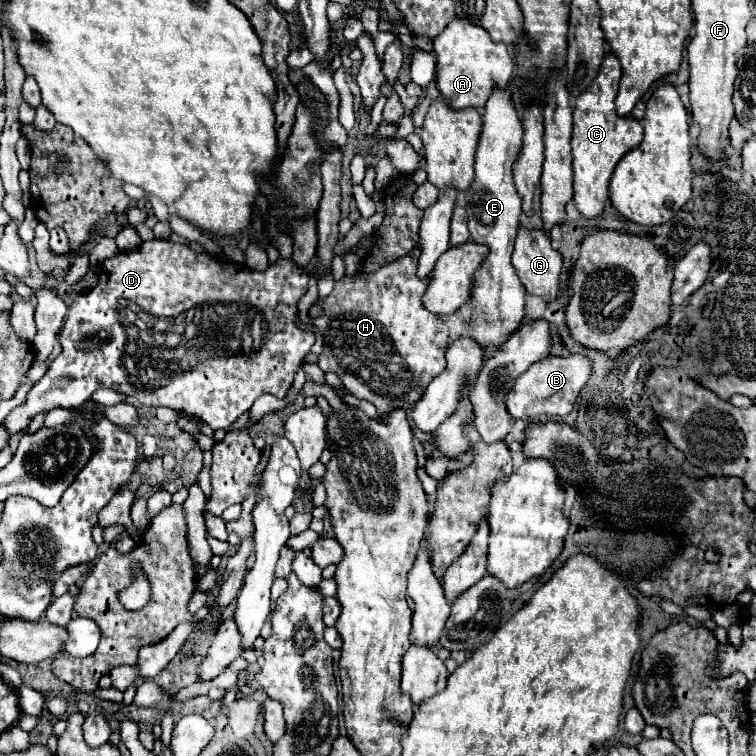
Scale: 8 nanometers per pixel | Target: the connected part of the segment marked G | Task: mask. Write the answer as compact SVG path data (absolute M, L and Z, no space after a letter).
M524 228L518 230L518 238L514 244L514 254L512 254L512 266L528 294L540 296L546 302L556 300L560 270L562 270L562 256L550 246L550 238L542 230L524 230Z

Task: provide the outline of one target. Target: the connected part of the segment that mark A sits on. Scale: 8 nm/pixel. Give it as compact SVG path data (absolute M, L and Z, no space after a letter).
M454 18L434 38L434 52L438 58L436 80L438 80L440 94L446 98L446 102L454 110L462 110L468 106L482 108L486 104L494 84L506 86L514 72L514 58L512 58L508 46L500 44L500 42L492 42L488 32L484 32L484 28L480 28L468 20L462 20L462 18Z

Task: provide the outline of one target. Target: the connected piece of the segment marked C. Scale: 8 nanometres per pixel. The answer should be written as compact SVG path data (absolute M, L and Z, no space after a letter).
M606 54L600 74L590 84L584 96L578 96L574 110L574 130L572 130L572 168L574 168L574 202L584 218L596 218L604 212L608 200L608 182L618 160L634 150L642 142L642 124L630 116L620 118L616 114L616 94L622 70L616 56Z

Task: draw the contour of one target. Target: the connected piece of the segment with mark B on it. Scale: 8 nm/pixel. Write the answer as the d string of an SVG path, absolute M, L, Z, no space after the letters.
M568 354L568 356L548 356L544 360L538 360L532 364L524 374L520 374L510 388L510 392L504 398L504 406L508 414L516 420L524 420L528 423L546 422L547 414L566 416L572 412L576 404L576 396L584 382L590 378L590 360L580 354Z

